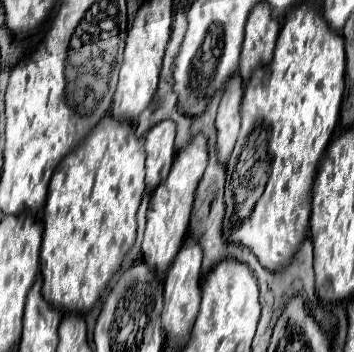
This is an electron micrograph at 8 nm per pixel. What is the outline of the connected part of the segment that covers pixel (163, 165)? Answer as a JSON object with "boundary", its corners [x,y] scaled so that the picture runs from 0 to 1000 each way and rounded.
{"boundary":[[[458,344],[435,355],[407,395],[407,429],[418,440],[412,446],[418,548],[429,548],[480,491],[492,457],[492,378],[497,378],[492,344]]]}

